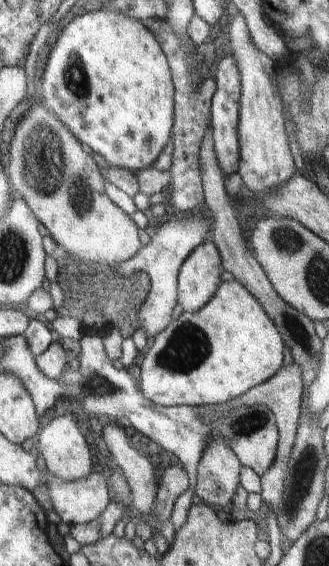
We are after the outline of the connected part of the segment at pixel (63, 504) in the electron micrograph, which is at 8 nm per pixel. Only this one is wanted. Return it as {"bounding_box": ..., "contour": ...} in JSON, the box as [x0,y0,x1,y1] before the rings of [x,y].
{"bounding_box":[46,469,112,526],"contour":[[[47,469],[46,481],[54,511],[70,526],[94,522],[112,498],[99,470],[88,478],[66,482]]]}

